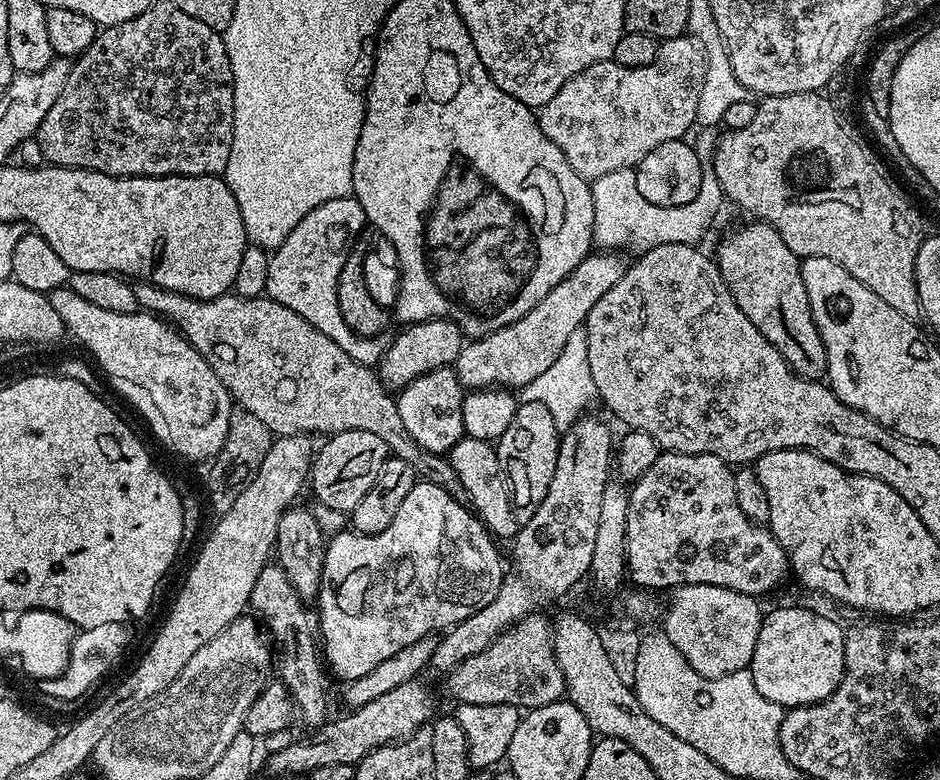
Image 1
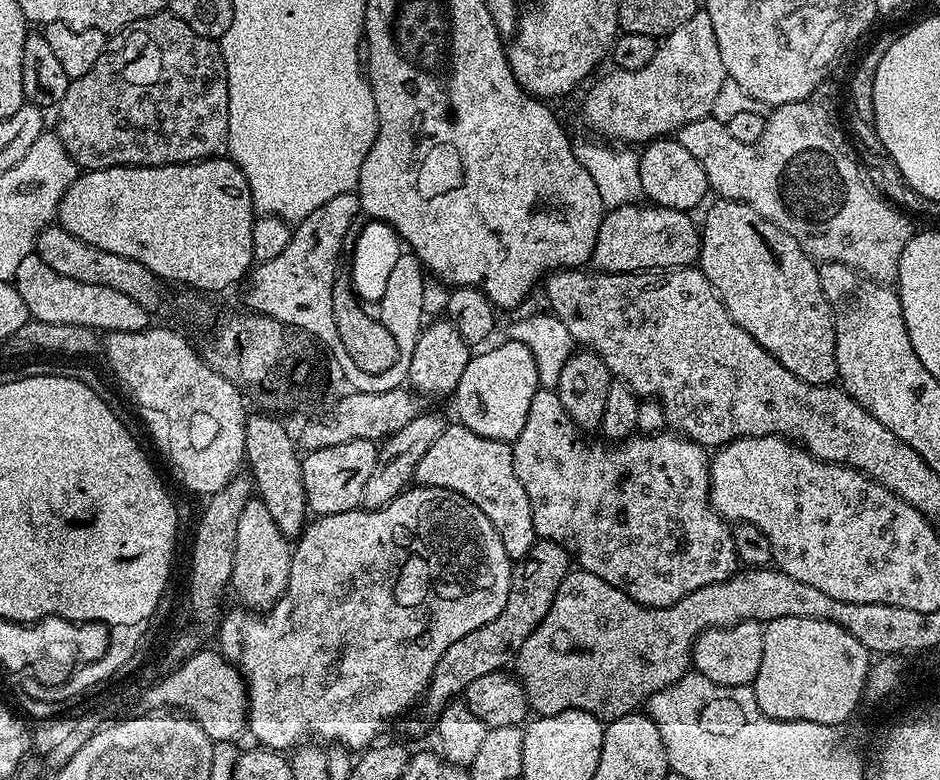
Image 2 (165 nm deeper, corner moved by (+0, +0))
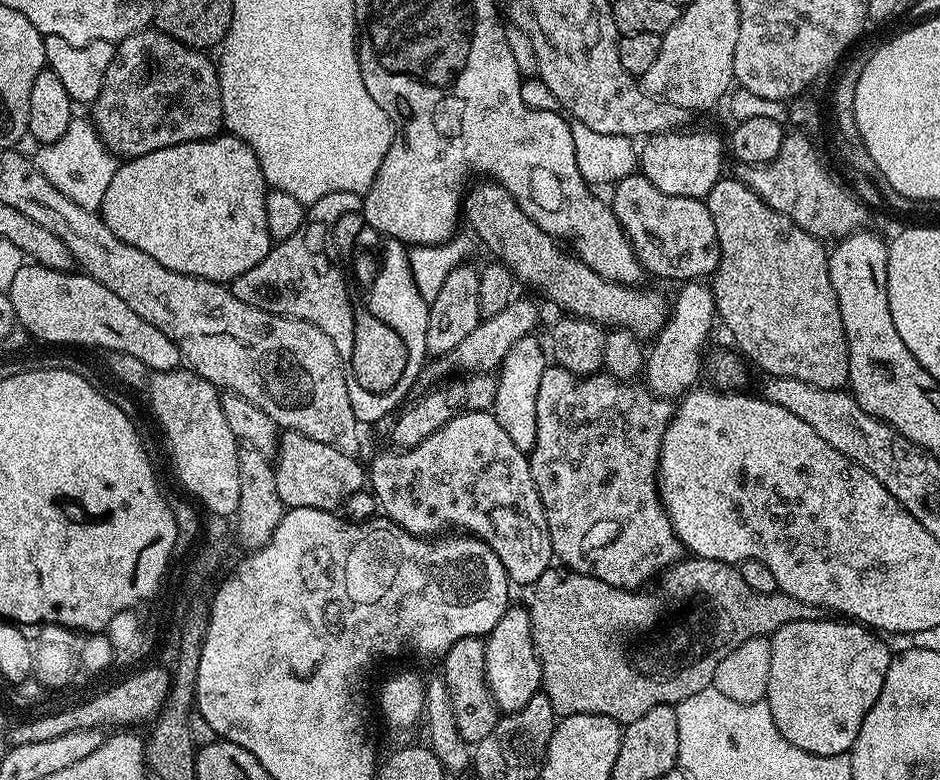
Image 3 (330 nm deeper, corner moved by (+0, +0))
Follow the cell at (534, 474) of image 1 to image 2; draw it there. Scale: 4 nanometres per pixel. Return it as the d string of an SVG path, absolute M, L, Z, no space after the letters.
M541 388L534 394L534 402L530 402L530 414L526 414L526 426L522 426L522 434L511 441L510 447L514 458L514 474L518 474L518 482L522 482L522 490L526 490L526 498L530 498L530 510L534 518L534 530L542 540L568 542L571 536L579 534L583 528L588 528L588 564L586 570L622 590L631 600L646 608L669 608L677 604L686 594L698 590L702 586L710 586L714 582L722 582L737 575L740 559L734 546L732 528L712 506L708 498L708 466L710 463L709 449L704 445L688 439L683 434L672 430L661 430L655 434L633 434L626 440L621 440L612 449L603 448L600 444L588 445L584 441L585 433L566 414L558 394L550 388Z

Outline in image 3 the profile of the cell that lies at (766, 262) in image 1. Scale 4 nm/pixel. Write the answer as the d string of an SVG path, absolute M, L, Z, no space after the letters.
M721 178L710 190L710 194L706 197L706 203L710 210L710 218L714 218L714 230L718 230L718 246L720 247L720 261L714 275L711 277L710 287L716 299L716 315L719 323L721 325L724 323L728 327L728 332L732 335L733 342L737 344L735 347L753 365L756 363L762 371L768 372L764 374L769 377L798 378L798 382L806 382L815 388L843 389L848 384L850 354L848 353L846 330L842 326L842 310L838 306L838 298L834 294L834 286L830 282L830 270L828 269L829 249L821 241L817 240L815 236L811 236L809 232L802 230L802 226L798 226L793 220L786 218L786 214L778 214L778 210L766 206L766 202L762 202L762 198L758 198L758 194L754 194L754 190L750 190L750 186L746 186L742 181L735 178L729 178L729 180L728 178Z

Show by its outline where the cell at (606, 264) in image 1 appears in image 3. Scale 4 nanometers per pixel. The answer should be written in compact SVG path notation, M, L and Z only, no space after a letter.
M633 174L616 181L611 192L614 214L645 273L652 275L653 272L664 280L675 282L700 280L715 273L720 261L718 230L714 230L714 218L710 218L710 210L704 200L662 194L662 190L658 190L658 186L643 174Z

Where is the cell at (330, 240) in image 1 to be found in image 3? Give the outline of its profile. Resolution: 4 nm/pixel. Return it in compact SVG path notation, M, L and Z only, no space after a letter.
M337 192L326 194L326 198L318 198L318 202L307 205L306 218L296 233L273 243L272 249L266 258L262 258L262 262L258 262L258 266L246 270L246 274L230 284L230 291L250 306L272 312L275 316L289 316L318 326L318 330L322 330L322 334L334 342L334 350L338 350L340 360L346 366L351 365L354 354L354 305L348 297L343 270L332 264L332 255L338 252L332 237L332 225L342 218L342 214L353 212L357 204L355 197Z

